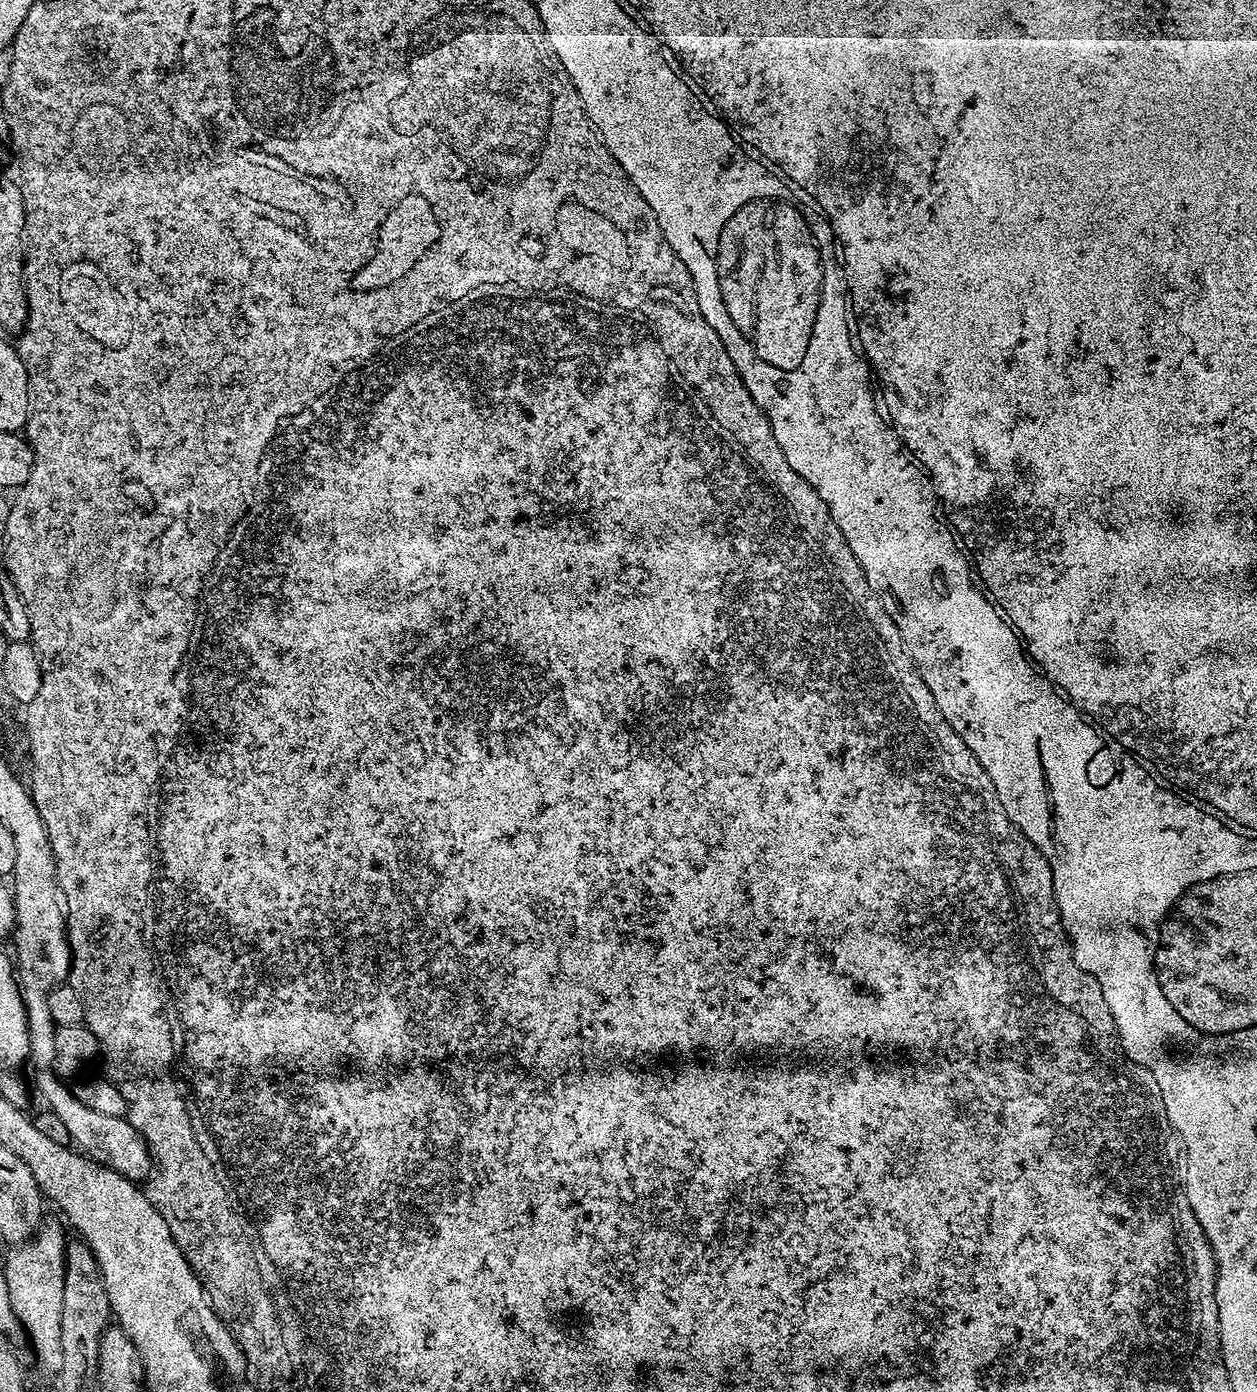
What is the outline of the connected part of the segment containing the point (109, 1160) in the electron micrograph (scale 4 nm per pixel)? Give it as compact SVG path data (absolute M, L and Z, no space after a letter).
M48 1080L44 1084L44 1100L47 1111L58 1114L59 1120L70 1130L72 1144L91 1160L97 1160L105 1168L112 1168L127 1180L144 1182L153 1175L154 1161L148 1149L148 1141L136 1131L136 1127L125 1117L110 1118L110 1114L98 1114L90 1110L73 1094L71 1087L60 1080Z

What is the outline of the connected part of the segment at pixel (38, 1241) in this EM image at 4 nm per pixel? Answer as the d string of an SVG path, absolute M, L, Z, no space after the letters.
M49 1222L41 1223L36 1229L34 1238L26 1240L22 1244L17 1244L11 1249L12 1251L12 1268L10 1267L10 1283L12 1286L12 1305L16 1317L20 1319L23 1329L30 1333L30 1336L40 1336L40 1340L44 1340L44 1344L48 1344L48 1340L52 1340L52 1336L56 1336L56 1332L62 1334L62 1290L64 1289L64 1254L66 1251L66 1235L56 1224L48 1224Z

